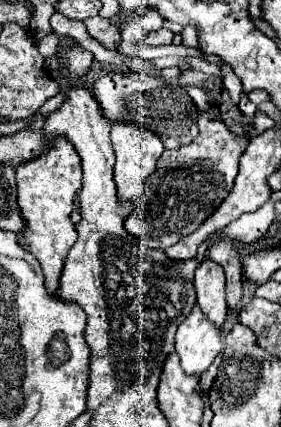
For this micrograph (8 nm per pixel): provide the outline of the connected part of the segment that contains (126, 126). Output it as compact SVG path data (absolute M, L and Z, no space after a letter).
M114 123L110 131L112 147L116 153L116 165L114 165L114 181L118 185L118 197L122 203L134 201L142 195L146 179L156 171L156 159L162 155L164 145L156 135L150 135L150 131L140 129L132 123Z

